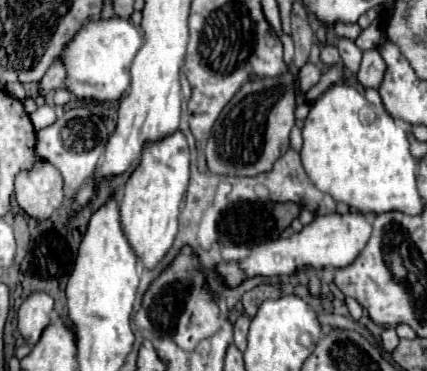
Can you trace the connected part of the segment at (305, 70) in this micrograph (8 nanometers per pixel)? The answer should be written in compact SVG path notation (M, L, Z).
M306 62L302 68L300 68L300 76L298 76L298 82L300 82L300 88L302 92L308 92L312 86L318 84L322 76L322 68L312 64L312 62Z

